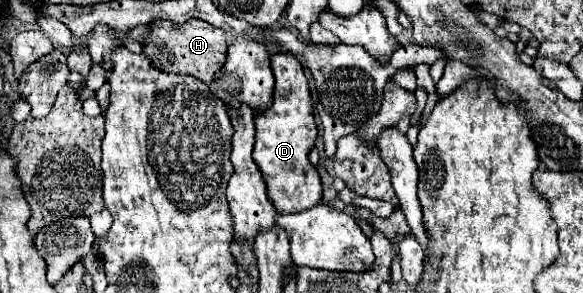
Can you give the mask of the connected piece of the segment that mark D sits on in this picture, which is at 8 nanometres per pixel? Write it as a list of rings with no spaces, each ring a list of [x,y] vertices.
[[[280,52],[270,58],[270,66],[274,72],[274,92],[272,104],[264,112],[256,112],[256,144],[254,144],[254,160],[258,162],[268,198],[280,214],[294,214],[300,210],[308,210],[316,206],[322,198],[322,184],[316,168],[310,164],[308,154],[316,142],[316,124],[312,114],[312,98],[308,90],[308,80],[304,76],[304,68],[294,54]]]

